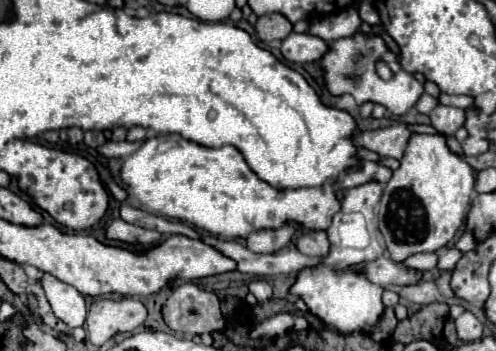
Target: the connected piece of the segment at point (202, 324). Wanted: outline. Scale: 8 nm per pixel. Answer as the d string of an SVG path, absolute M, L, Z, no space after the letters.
M192 282L178 286L170 294L162 314L174 332L204 334L224 328L224 318L216 294L200 290Z

